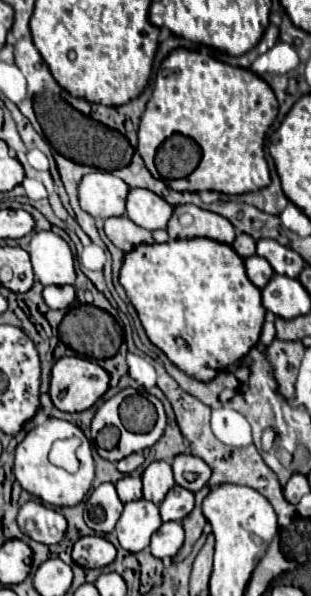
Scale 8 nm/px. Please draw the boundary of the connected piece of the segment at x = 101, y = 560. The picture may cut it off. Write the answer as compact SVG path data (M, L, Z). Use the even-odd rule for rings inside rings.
M81 537L73 545L73 561L81 567L107 567L113 563L117 551L105 537Z

